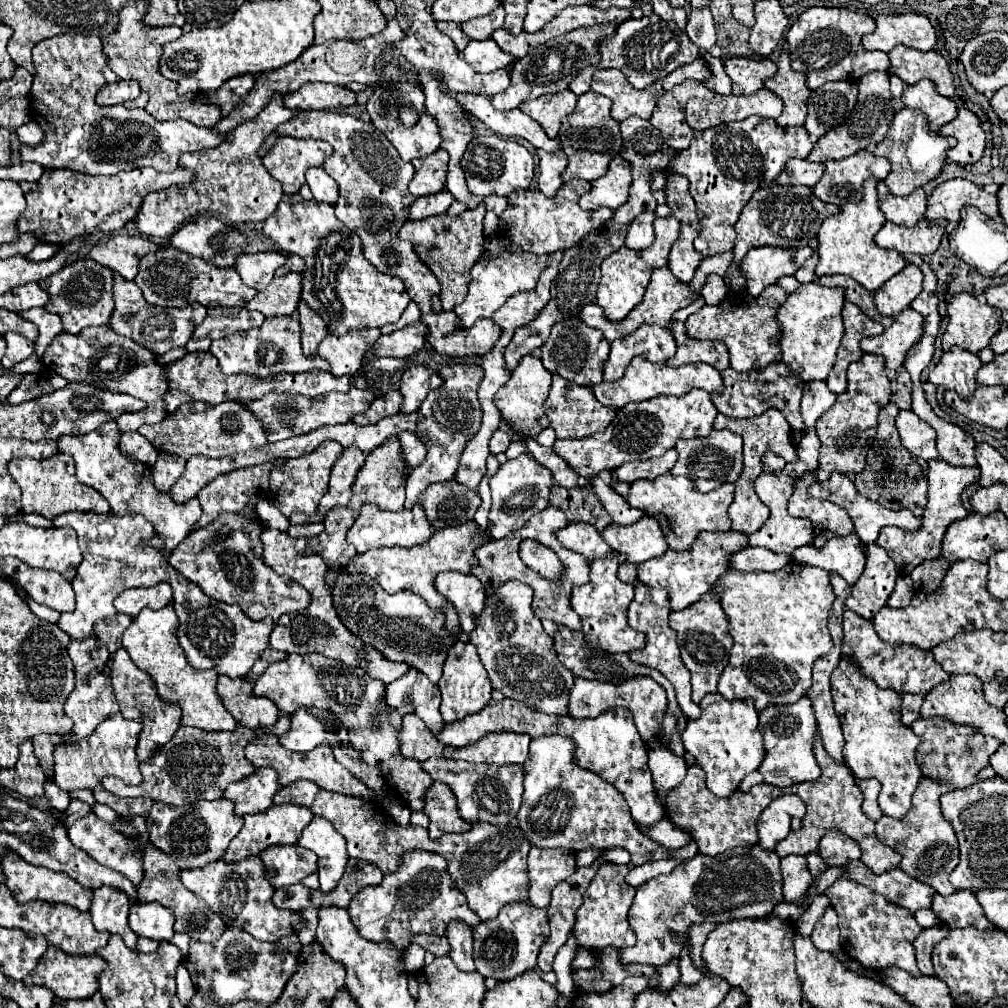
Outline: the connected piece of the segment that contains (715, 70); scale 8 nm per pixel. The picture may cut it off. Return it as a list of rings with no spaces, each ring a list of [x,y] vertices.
[[[701,50],[701,56],[705,60],[705,64],[709,66],[711,70],[711,78],[706,81],[705,86],[718,94],[730,95],[733,93],[732,82],[727,76],[727,72],[723,70],[723,62],[719,58],[713,58],[709,52]]]

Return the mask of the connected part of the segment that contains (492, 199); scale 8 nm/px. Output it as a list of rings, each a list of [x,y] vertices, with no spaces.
[[[487,196],[487,198],[481,198],[481,202],[487,204],[487,210],[493,210],[497,216],[507,208],[507,198],[505,196]]]

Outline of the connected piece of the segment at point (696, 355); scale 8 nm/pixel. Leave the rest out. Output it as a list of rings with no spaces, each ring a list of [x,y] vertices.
[[[673,322],[671,332],[677,342],[677,354],[667,362],[669,366],[685,366],[685,364],[695,364],[695,362],[705,362],[723,372],[729,366],[729,356],[725,344],[719,342],[709,342],[709,340],[687,340],[685,324],[683,322]]]

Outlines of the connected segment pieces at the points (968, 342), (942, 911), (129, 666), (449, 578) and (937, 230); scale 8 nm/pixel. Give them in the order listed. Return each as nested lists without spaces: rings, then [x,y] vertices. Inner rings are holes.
[[[965,292],[957,294],[949,306],[949,324],[941,336],[943,350],[951,350],[953,346],[965,348],[971,354],[977,354],[985,346],[989,346],[991,336],[1001,328],[1001,312],[989,304],[979,302],[975,296]]]
[[[957,890],[947,898],[935,894],[931,910],[943,924],[947,924],[947,928],[975,926],[979,930],[995,930],[995,926],[985,918],[983,908],[975,900],[975,894],[969,890]]]
[[[119,648],[111,658],[111,682],[113,682],[117,702],[119,702],[121,716],[143,722],[143,730],[141,730],[139,744],[137,744],[137,756],[141,762],[145,762],[151,756],[155,756],[173,738],[175,730],[179,728],[181,712],[175,704],[163,704],[155,696],[155,686],[151,684],[151,678],[145,672],[139,672],[139,668],[135,668],[133,660],[127,656],[123,648]]]
[[[441,572],[435,578],[435,588],[449,600],[449,604],[455,606],[461,630],[469,634],[475,628],[475,620],[483,612],[483,604],[487,598],[483,584],[473,574]]]
[[[921,220],[913,228],[905,228],[885,222],[885,226],[875,234],[875,242],[881,248],[893,248],[901,254],[915,252],[925,256],[939,248],[939,242],[945,234],[945,224],[945,220]]]

